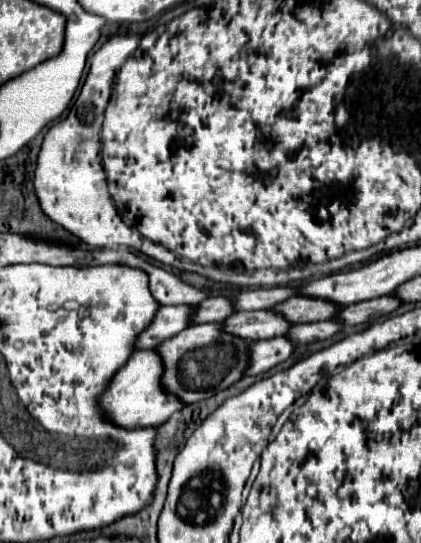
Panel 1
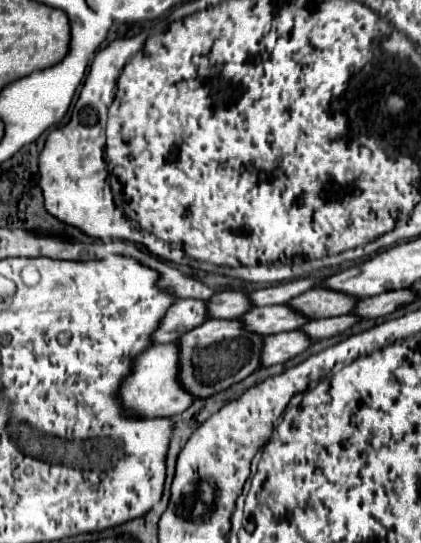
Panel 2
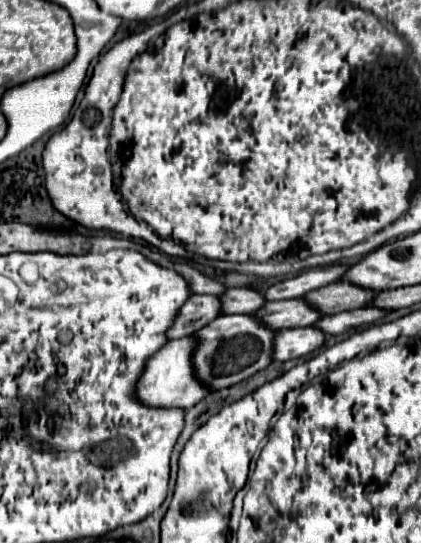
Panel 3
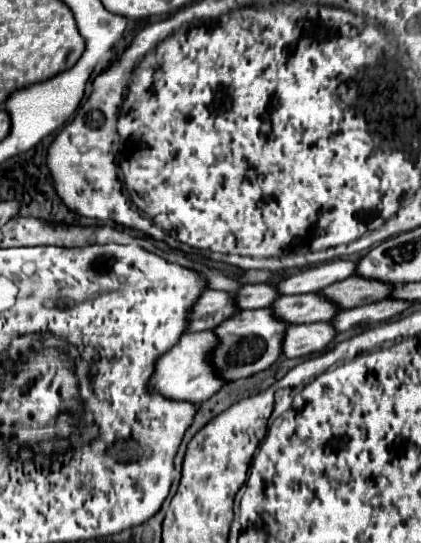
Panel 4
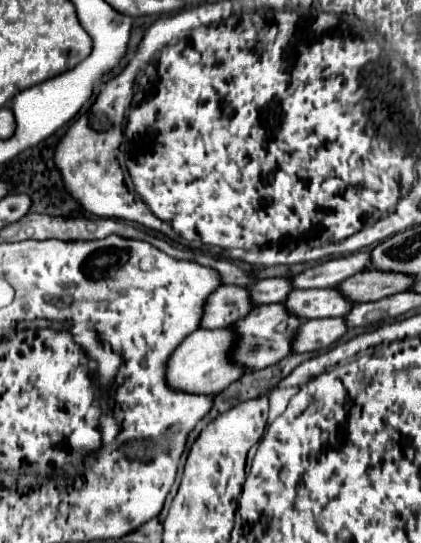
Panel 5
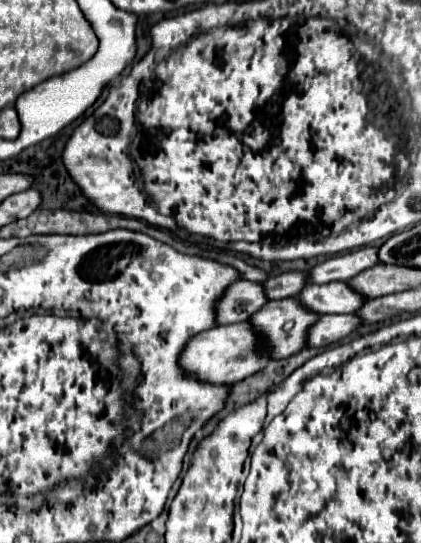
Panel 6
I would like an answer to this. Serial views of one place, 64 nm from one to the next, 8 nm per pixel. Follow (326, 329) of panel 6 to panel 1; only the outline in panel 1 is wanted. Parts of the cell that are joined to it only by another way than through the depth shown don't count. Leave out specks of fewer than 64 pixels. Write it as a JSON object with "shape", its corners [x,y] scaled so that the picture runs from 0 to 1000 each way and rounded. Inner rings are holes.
{"shape":[[[679,619],[599,630],[594,634],[594,681],[584,685],[584,692],[637,685],[656,670],[689,659],[694,648],[698,648],[698,634]]]}

